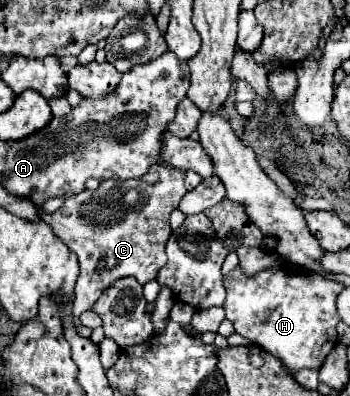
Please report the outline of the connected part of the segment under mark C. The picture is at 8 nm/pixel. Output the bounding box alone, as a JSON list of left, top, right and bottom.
[41,164,187,336]

